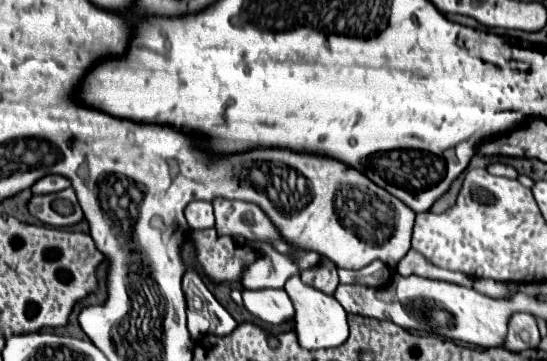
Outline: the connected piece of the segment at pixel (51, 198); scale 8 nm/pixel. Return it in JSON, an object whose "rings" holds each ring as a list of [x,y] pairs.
{"rings":[[[72,187],[50,195],[34,195],[28,209],[34,217],[52,227],[70,227],[84,219]]]}

